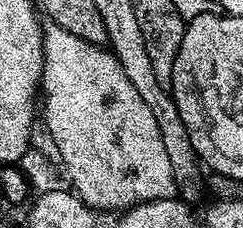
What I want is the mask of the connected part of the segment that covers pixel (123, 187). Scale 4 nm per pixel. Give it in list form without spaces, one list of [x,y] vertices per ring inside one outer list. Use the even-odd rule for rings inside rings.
[[[44,16],[43,26],[43,79],[41,82],[41,117],[47,120],[47,129],[59,148],[59,157],[67,168],[66,180],[101,181],[101,203],[111,203],[111,211],[131,208],[146,201],[159,201],[176,192],[173,171],[166,154],[157,122],[145,99],[137,95],[137,87],[129,83],[129,75],[121,67],[110,48],[89,46],[85,39],[57,27],[53,19]],[[83,52],[91,54],[86,57]]]

